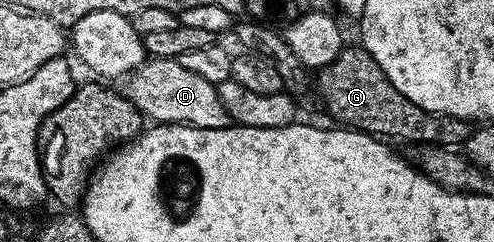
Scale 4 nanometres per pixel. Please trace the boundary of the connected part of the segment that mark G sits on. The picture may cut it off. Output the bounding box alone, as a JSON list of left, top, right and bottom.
[318,45,472,149]

